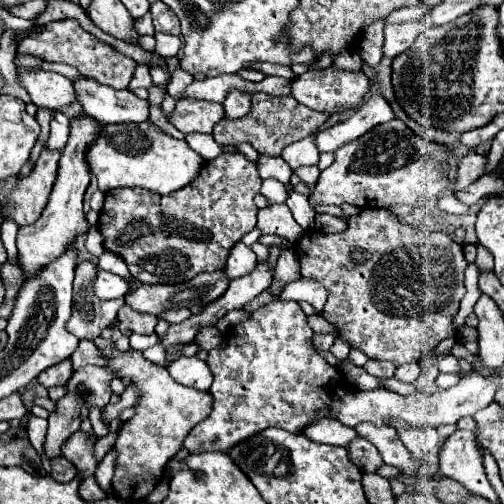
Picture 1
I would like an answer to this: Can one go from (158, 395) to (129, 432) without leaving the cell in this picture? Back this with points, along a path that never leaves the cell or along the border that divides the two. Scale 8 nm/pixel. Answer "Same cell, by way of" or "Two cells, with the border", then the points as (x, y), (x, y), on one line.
Same cell, by way of (153, 417)

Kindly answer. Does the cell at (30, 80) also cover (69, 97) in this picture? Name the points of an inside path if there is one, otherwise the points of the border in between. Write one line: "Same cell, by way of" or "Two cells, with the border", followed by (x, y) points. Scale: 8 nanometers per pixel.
Same cell, by way of (56, 88)

